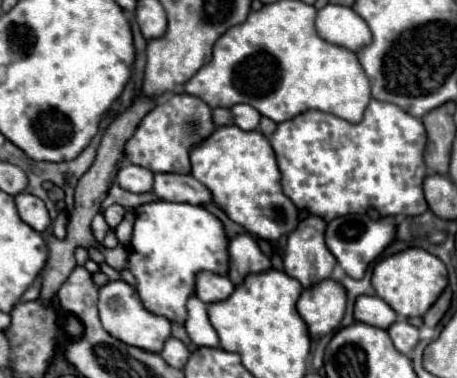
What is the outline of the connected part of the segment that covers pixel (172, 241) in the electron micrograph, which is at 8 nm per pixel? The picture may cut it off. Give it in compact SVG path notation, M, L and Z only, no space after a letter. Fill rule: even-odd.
M162 200L136 208L128 270L136 278L136 292L148 312L182 326L186 320L186 300L196 294L196 274L228 274L228 268L230 256L224 224L206 208Z

